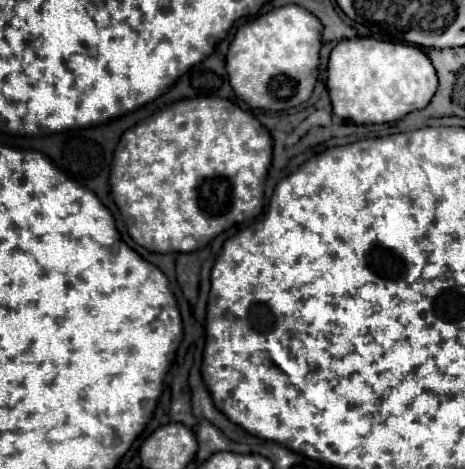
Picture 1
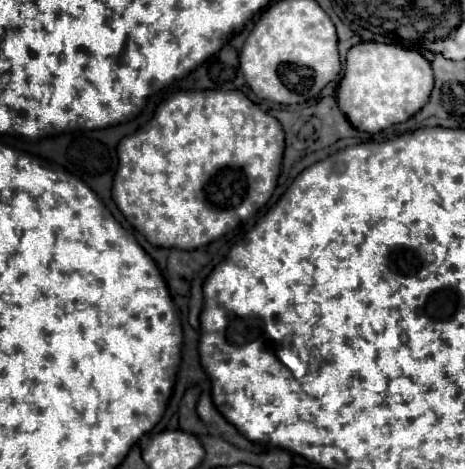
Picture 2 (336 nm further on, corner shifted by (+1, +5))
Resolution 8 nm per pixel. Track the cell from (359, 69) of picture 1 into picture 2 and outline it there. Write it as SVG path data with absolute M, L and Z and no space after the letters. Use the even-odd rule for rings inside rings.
M359 43L349 49L347 63L345 63L345 75L337 89L337 105L347 115L347 119L365 133L379 133L387 129L389 125L403 123L409 117L413 117L429 99L433 89L433 70L429 61L419 53L411 49L403 49L399 45L387 45L387 43Z

